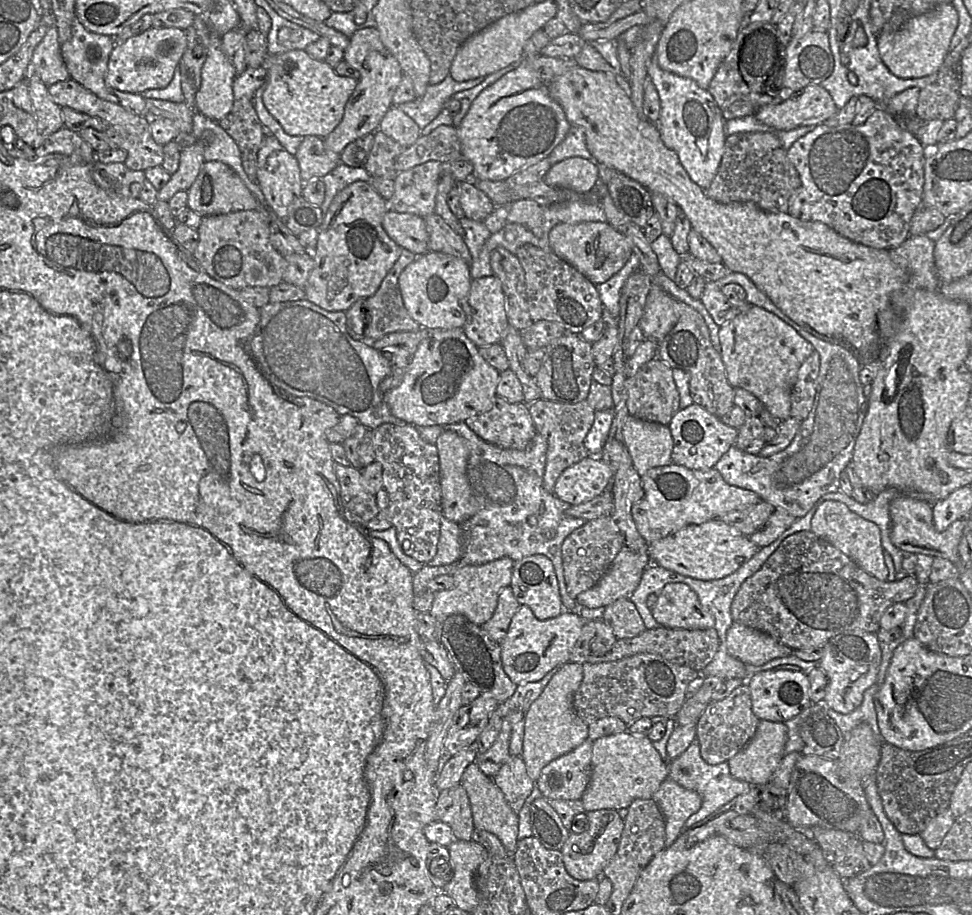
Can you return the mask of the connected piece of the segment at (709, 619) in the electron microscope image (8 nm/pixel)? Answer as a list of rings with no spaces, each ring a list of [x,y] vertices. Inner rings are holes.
[[[670,583],[647,599],[653,618],[663,628],[708,630],[715,628],[714,616],[700,604],[686,584]]]

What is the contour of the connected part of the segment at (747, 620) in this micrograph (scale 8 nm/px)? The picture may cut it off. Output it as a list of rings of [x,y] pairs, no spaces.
[[[800,531],[786,537],[761,568],[742,583],[731,603],[731,616],[733,622],[768,634],[792,650],[813,649],[850,630],[878,632],[885,610],[912,598],[919,584],[913,575],[880,581],[813,532]]]

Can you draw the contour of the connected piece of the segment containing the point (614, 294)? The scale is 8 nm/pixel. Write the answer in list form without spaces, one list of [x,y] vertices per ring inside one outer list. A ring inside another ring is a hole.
[[[632,254],[629,260],[627,261],[627,263],[622,267],[620,271],[618,271],[606,282],[596,285],[600,299],[604,306],[604,310],[612,319],[617,319],[617,325],[618,325],[619,312],[620,312],[621,290],[626,280],[630,277],[630,275],[632,275],[639,269],[640,269],[639,259],[635,254]]]

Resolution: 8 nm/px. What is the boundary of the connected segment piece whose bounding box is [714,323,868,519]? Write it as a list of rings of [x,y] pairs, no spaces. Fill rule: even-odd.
[[[796,323],[793,328],[810,342],[815,352],[820,355],[819,386],[810,412],[802,420],[791,444],[781,452],[770,457],[761,457],[744,453],[733,445],[714,468],[727,484],[753,491],[761,501],[771,504],[775,510],[784,510],[798,519],[804,517],[823,495],[839,491],[841,474],[850,465],[855,443],[868,411],[868,397],[864,394],[863,384],[859,379],[862,363],[854,353],[813,336]]]

